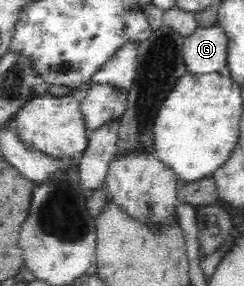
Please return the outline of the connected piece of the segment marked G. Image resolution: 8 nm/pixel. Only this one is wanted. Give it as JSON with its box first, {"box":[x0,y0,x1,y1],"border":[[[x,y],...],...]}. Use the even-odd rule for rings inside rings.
{"box":[182,24,227,74],"border":[[[218,24],[207,28],[199,27],[184,37],[182,52],[187,74],[218,72],[227,64],[227,37]]]}

